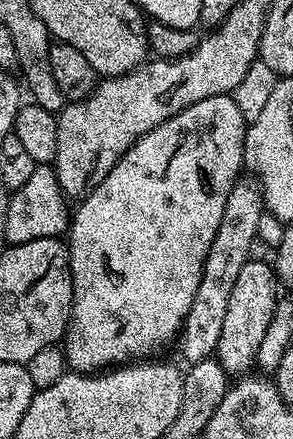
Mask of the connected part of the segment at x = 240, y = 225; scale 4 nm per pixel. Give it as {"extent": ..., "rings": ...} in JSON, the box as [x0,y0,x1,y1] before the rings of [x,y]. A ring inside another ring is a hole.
{"extent":[178,180,266,363],"rings":[[[237,180],[226,199],[222,223],[218,223],[218,235],[214,235],[214,243],[210,243],[210,251],[206,255],[202,283],[198,283],[198,295],[186,315],[183,329],[180,330],[178,346],[180,345],[180,353],[188,363],[205,361],[215,354],[218,338],[222,335],[226,307],[234,292],[234,282],[238,280],[244,264],[253,256],[252,245],[257,244],[258,219],[266,213],[264,198],[260,196],[260,187],[255,180],[244,180]]]}

